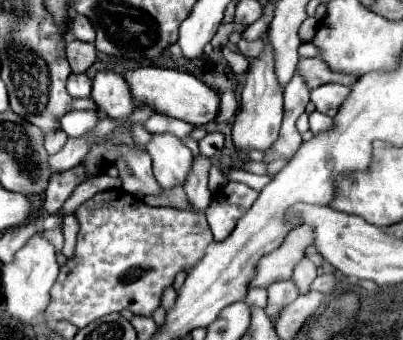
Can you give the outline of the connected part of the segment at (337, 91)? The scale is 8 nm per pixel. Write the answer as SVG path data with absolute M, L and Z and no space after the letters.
M327 83L327 85L321 85L311 91L311 101L315 103L317 111L333 117L347 95L349 95L349 87L337 85L337 83Z

